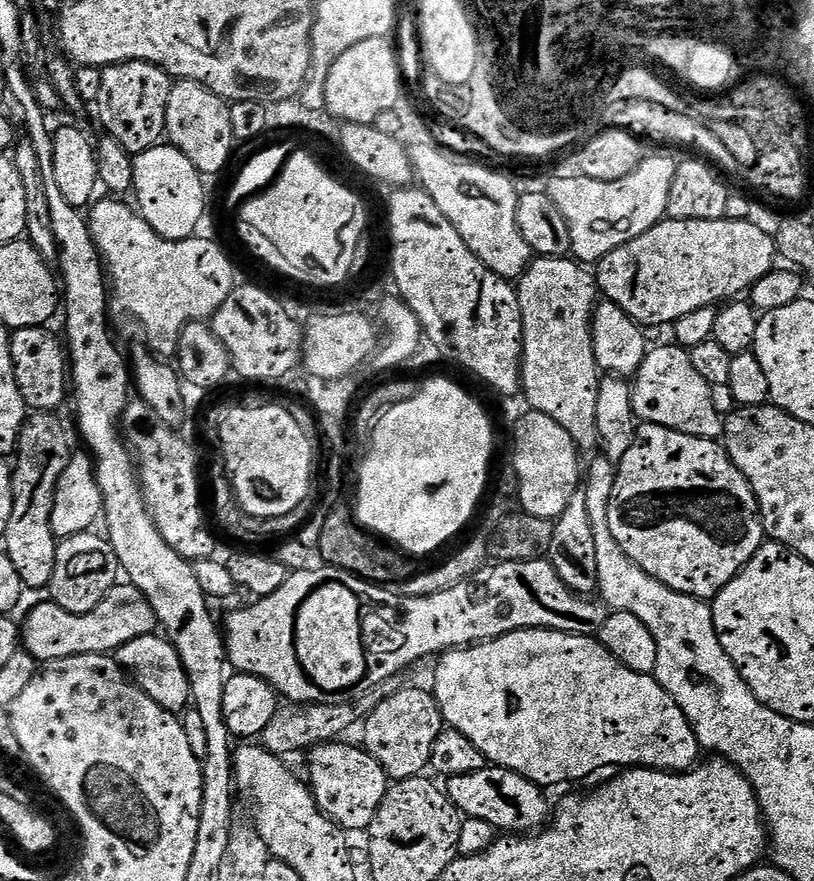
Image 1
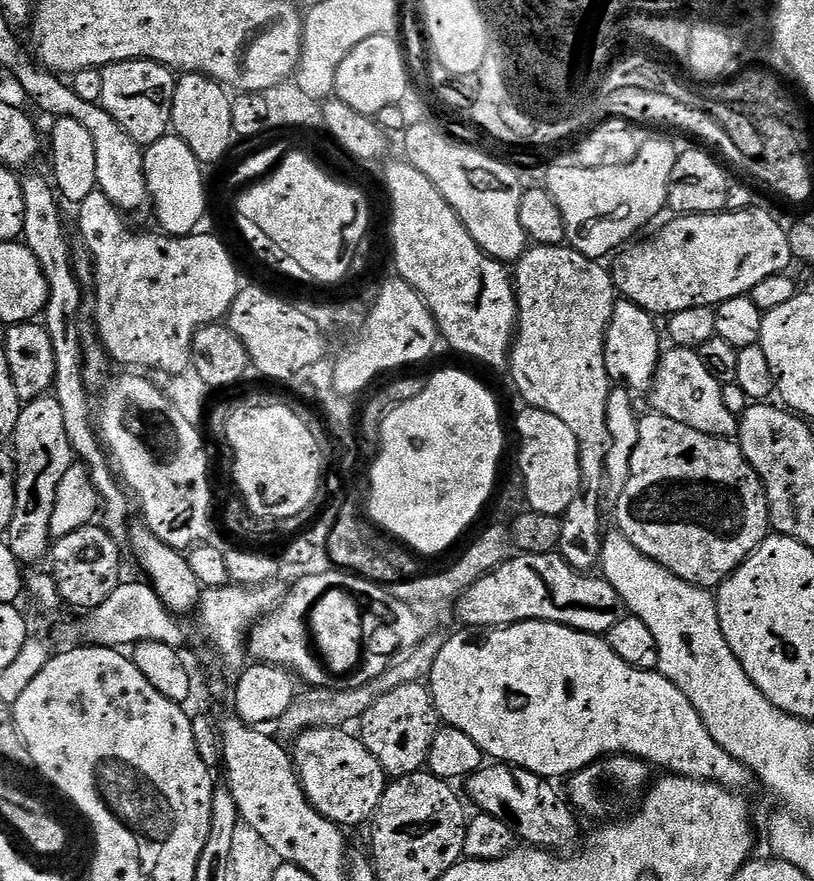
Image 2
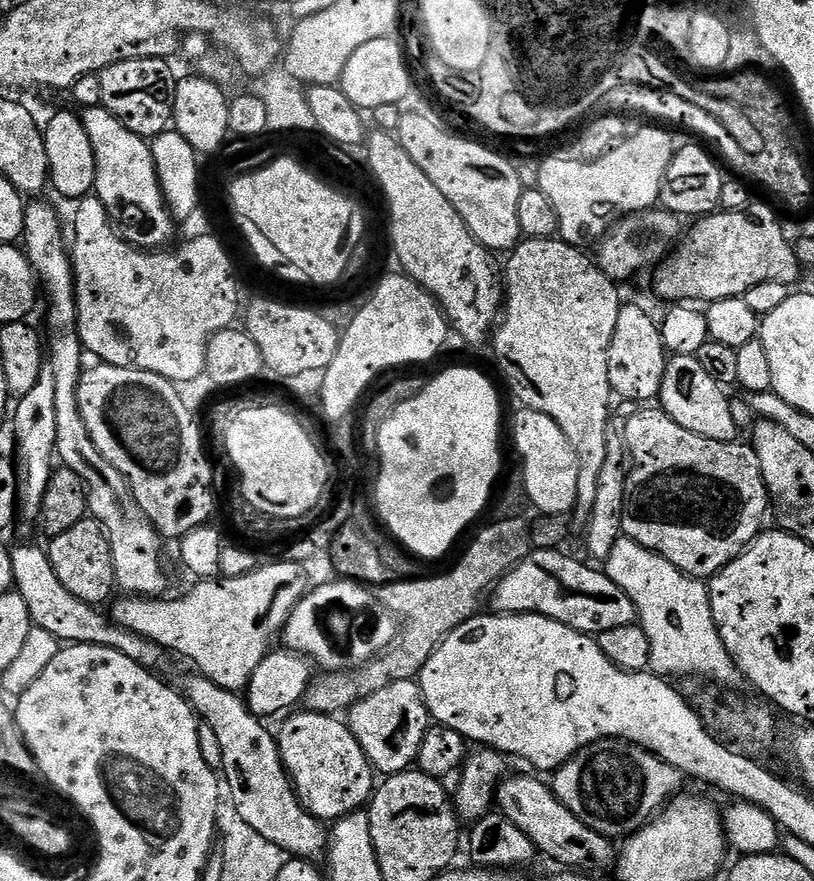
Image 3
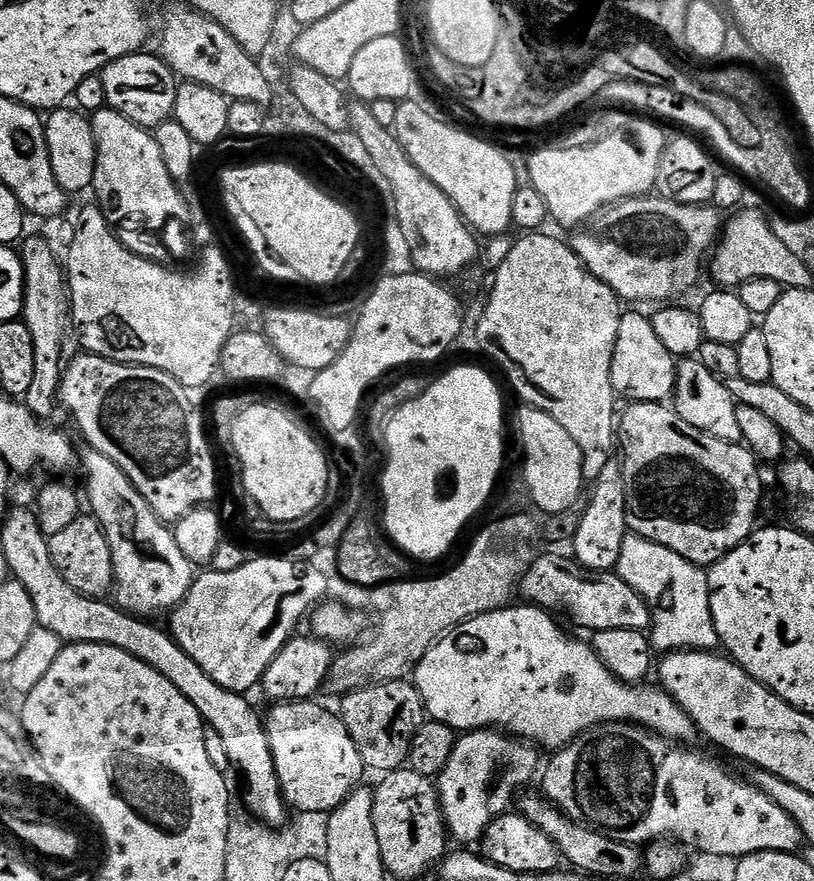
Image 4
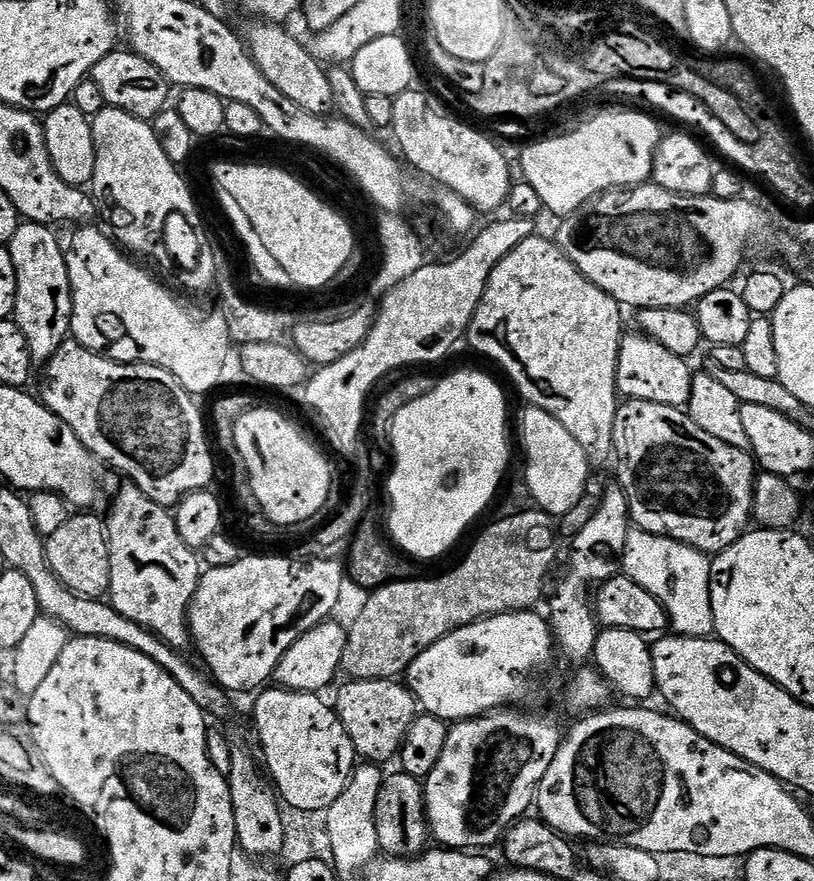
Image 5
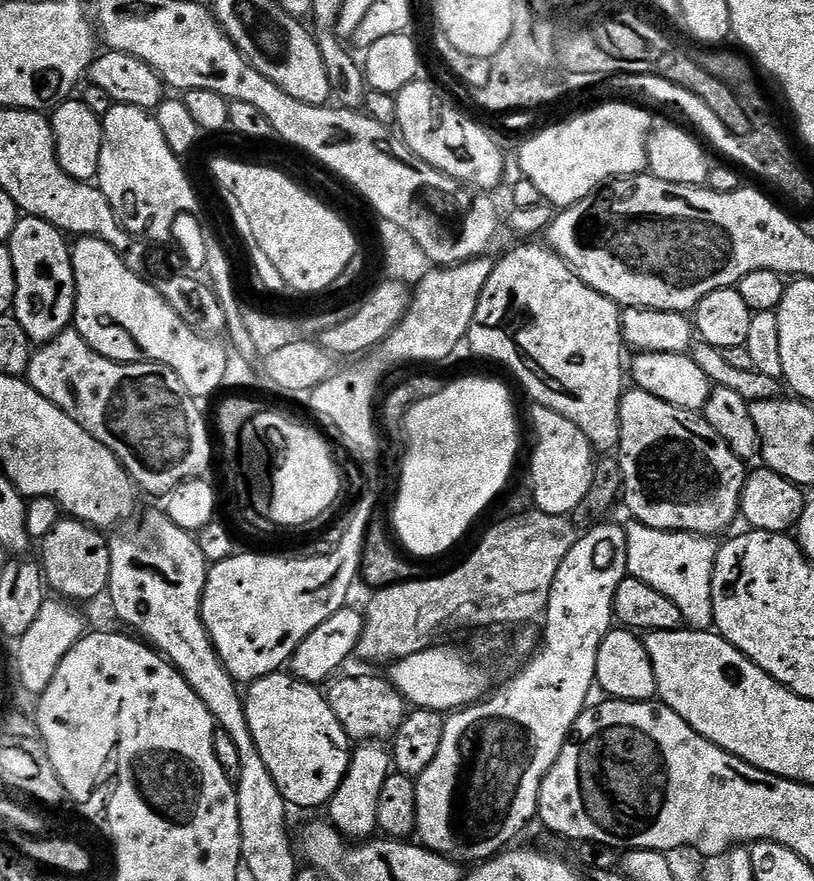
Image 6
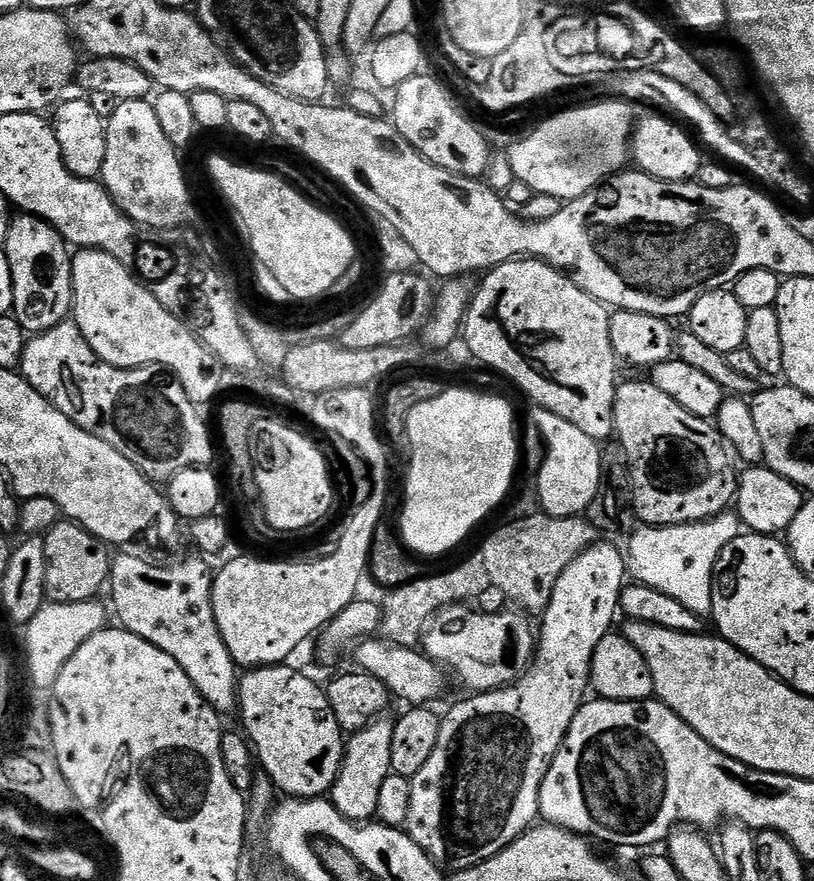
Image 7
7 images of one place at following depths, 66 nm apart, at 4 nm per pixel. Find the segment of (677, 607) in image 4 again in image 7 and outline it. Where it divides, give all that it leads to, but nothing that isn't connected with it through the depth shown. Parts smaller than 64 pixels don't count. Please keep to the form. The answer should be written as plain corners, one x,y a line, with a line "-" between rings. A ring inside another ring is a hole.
729,510
713,520
699,520
696,524
675,524
665,528
640,526
637,529
626,547
626,568
631,579
662,594
670,594
670,598
682,602
686,610
701,618
711,617
714,566
725,546
742,535
737,513

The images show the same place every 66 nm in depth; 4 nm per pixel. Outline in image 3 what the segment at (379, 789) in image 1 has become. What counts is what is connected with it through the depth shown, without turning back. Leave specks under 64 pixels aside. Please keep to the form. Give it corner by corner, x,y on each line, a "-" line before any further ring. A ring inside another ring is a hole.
307,710
292,715
278,731
278,743
284,768
300,803
321,822
335,822
351,812
361,811
372,799
374,769
347,723
336,716

